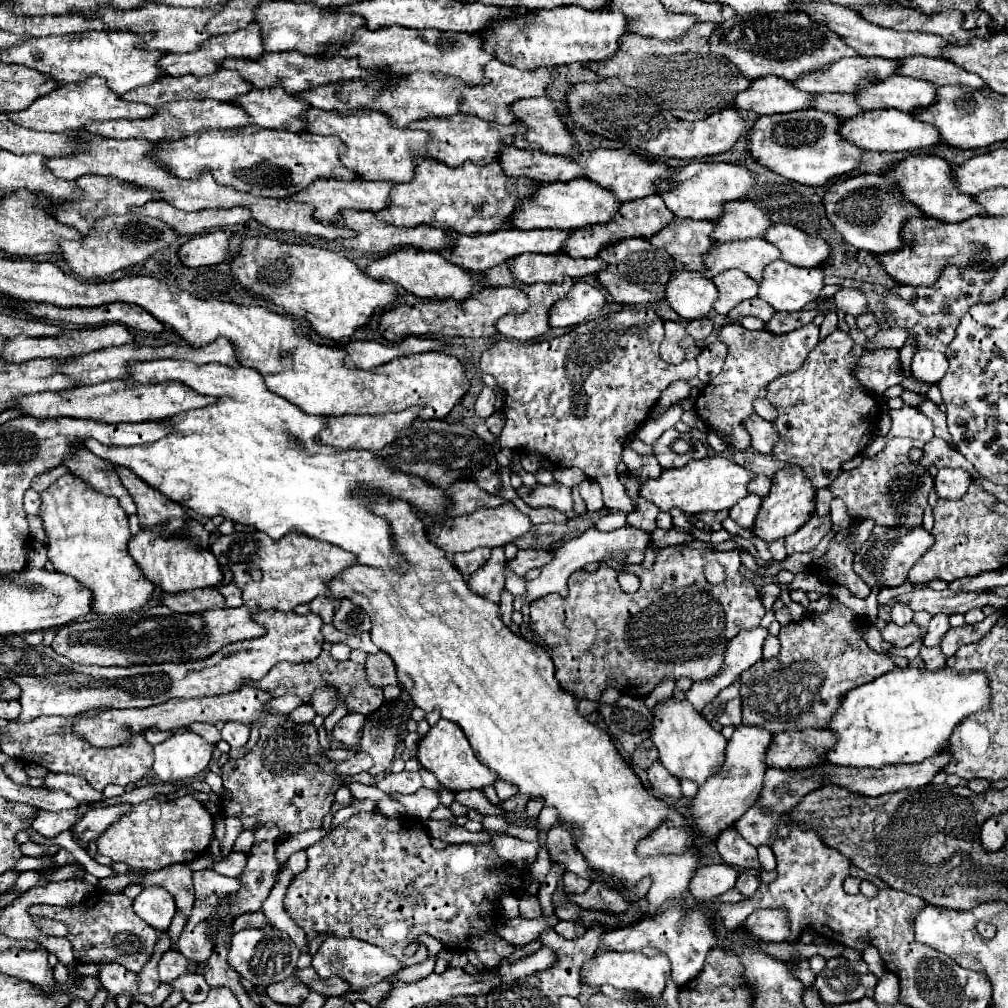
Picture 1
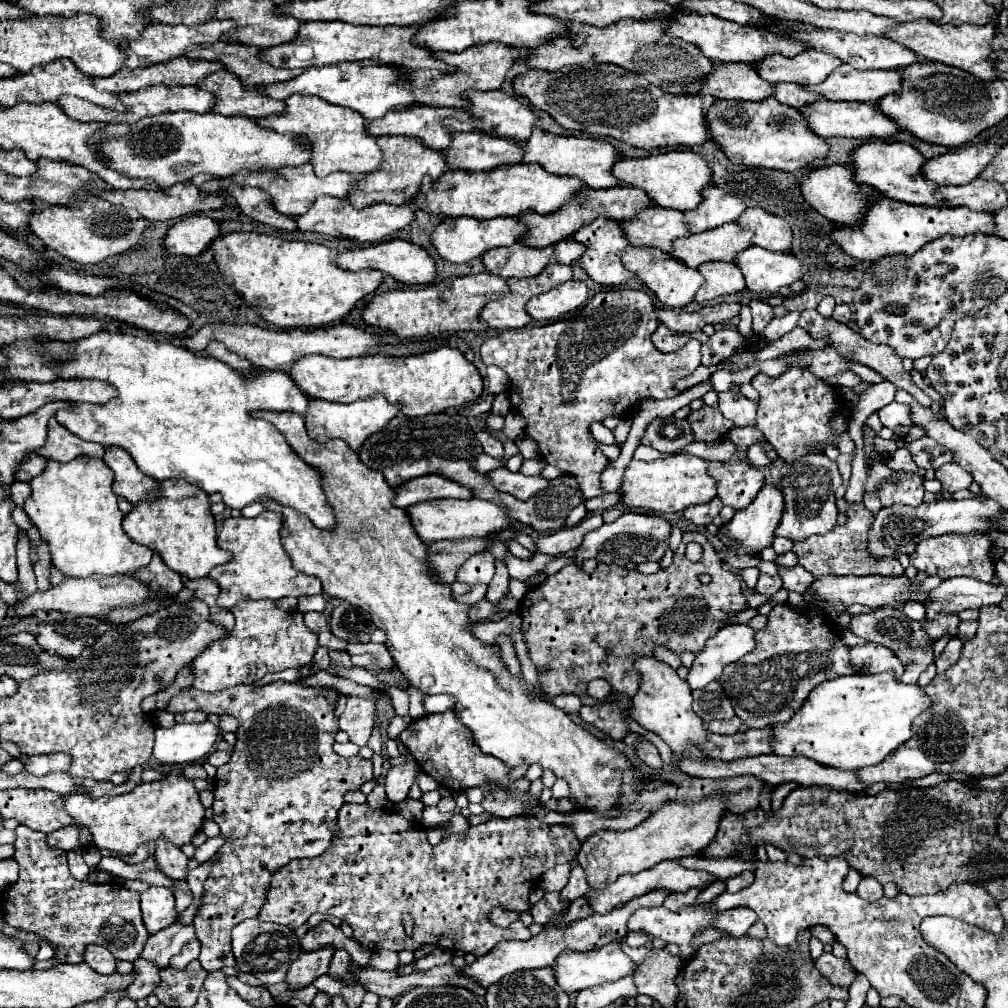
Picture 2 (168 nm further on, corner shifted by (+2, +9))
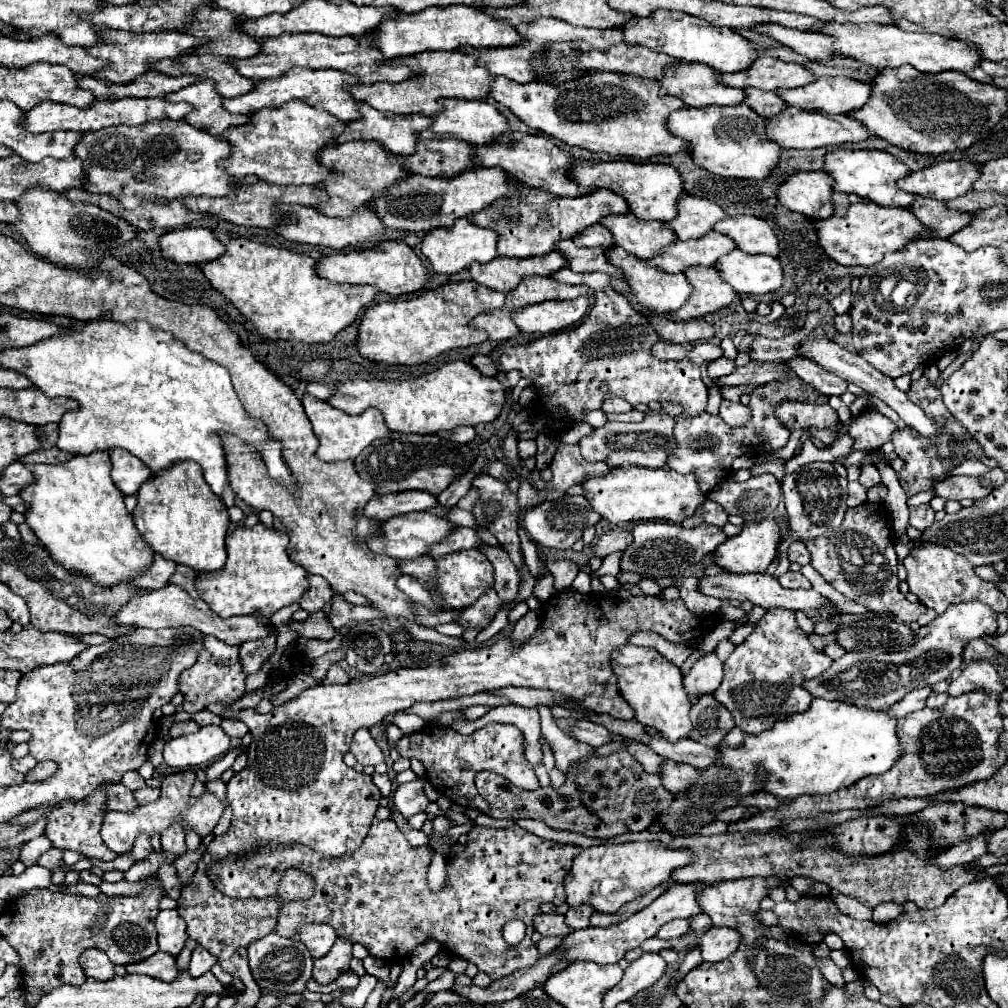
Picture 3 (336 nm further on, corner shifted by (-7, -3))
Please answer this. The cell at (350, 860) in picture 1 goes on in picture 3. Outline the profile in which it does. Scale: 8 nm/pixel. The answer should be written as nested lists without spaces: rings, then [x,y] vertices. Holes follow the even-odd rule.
[[[375,820],[369,828],[369,834],[365,836],[361,848],[343,860],[339,858],[323,858],[317,852],[311,852],[309,848],[299,846],[279,846],[277,850],[273,846],[265,852],[259,852],[257,856],[249,860],[223,860],[209,868],[209,878],[215,882],[215,886],[225,892],[231,898],[245,898],[245,896],[261,896],[271,898],[277,894],[281,876],[289,868],[297,868],[301,872],[309,872],[315,882],[315,894],[309,900],[301,902],[283,902],[279,908],[277,926],[273,932],[281,936],[295,936],[301,926],[313,924],[313,922],[325,922],[331,924],[339,938],[349,942],[363,944],[371,956],[387,960],[387,962],[403,962],[419,944],[423,944],[427,938],[433,938],[441,944],[443,950],[449,950],[449,954],[461,956],[467,962],[477,964],[481,972],[485,972],[491,980],[499,980],[503,976],[513,974],[519,968],[525,968],[529,964],[535,964],[537,960],[537,948],[531,940],[533,934],[533,918],[541,912],[543,902],[563,904],[565,902],[565,876],[569,874],[573,858],[583,850],[577,844],[559,844],[553,840],[543,840],[519,826],[513,828],[479,828],[475,826],[470,831],[468,843],[463,854],[451,858],[447,862],[447,876],[445,884],[439,892],[433,892],[428,886],[427,873],[431,862],[431,850],[427,846],[413,848],[399,830],[396,823],[389,820]],[[509,920],[523,920],[529,928],[529,938],[523,938],[519,944],[511,946],[505,944],[501,936],[501,928]],[[413,926],[419,928],[419,934],[413,934]]]

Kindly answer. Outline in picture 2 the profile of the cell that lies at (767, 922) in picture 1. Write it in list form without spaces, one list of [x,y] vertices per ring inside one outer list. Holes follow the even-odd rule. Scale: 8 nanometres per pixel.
[[[732,908],[726,912],[718,912],[712,926],[716,926],[722,932],[728,932],[732,936],[744,936],[756,920],[758,920],[756,912],[752,912],[748,908]]]

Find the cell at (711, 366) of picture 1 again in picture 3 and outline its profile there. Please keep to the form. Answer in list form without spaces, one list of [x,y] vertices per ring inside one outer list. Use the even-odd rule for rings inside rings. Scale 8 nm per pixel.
[[[721,356],[719,360],[709,362],[709,366],[707,366],[707,374],[709,374],[713,380],[717,380],[717,378],[729,374],[733,368],[735,368],[735,360],[731,360],[731,358],[727,358],[727,356]]]

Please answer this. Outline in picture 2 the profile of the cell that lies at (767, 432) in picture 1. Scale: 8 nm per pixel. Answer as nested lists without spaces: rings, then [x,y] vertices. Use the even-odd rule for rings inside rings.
[[[718,392],[718,408],[734,426],[756,426],[756,404],[740,392]]]

